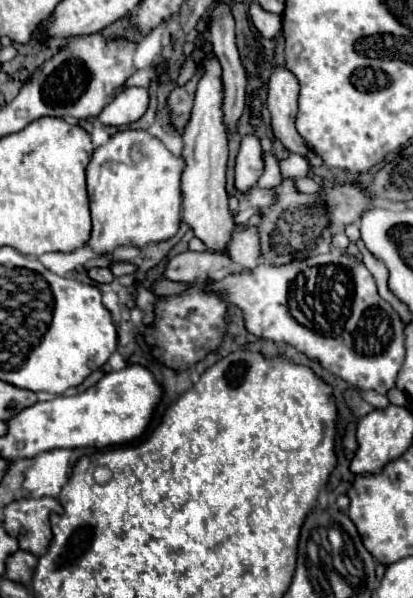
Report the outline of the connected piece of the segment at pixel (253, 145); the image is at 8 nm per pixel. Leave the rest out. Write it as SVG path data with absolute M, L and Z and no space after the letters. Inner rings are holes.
M256 135L242 137L240 153L236 159L236 189L248 193L250 187L258 183L262 171L264 171L264 161L262 161L262 147L258 137Z

